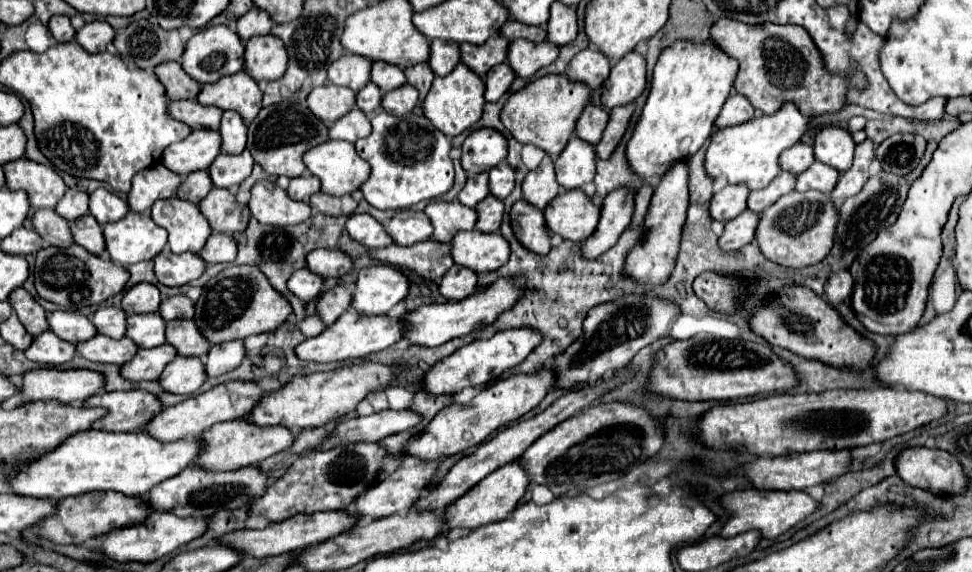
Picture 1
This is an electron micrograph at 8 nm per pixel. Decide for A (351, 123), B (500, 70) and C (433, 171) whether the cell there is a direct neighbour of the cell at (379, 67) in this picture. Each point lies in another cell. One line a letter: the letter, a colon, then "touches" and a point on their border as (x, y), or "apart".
A: apart
B: apart
C: apart

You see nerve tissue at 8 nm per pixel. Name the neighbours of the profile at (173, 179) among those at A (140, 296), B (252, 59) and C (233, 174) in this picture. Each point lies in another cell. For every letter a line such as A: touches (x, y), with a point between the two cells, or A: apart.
A: apart
B: apart
C: apart

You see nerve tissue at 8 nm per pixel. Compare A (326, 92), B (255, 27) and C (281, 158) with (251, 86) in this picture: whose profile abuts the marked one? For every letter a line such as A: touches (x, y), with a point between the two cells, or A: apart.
A: apart
B: apart
C: touches (256, 116)

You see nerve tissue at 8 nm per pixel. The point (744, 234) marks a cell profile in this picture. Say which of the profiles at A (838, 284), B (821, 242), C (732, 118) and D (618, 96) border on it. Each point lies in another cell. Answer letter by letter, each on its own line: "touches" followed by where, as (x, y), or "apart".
A: apart
B: touches (756, 227)
C: apart
D: apart

